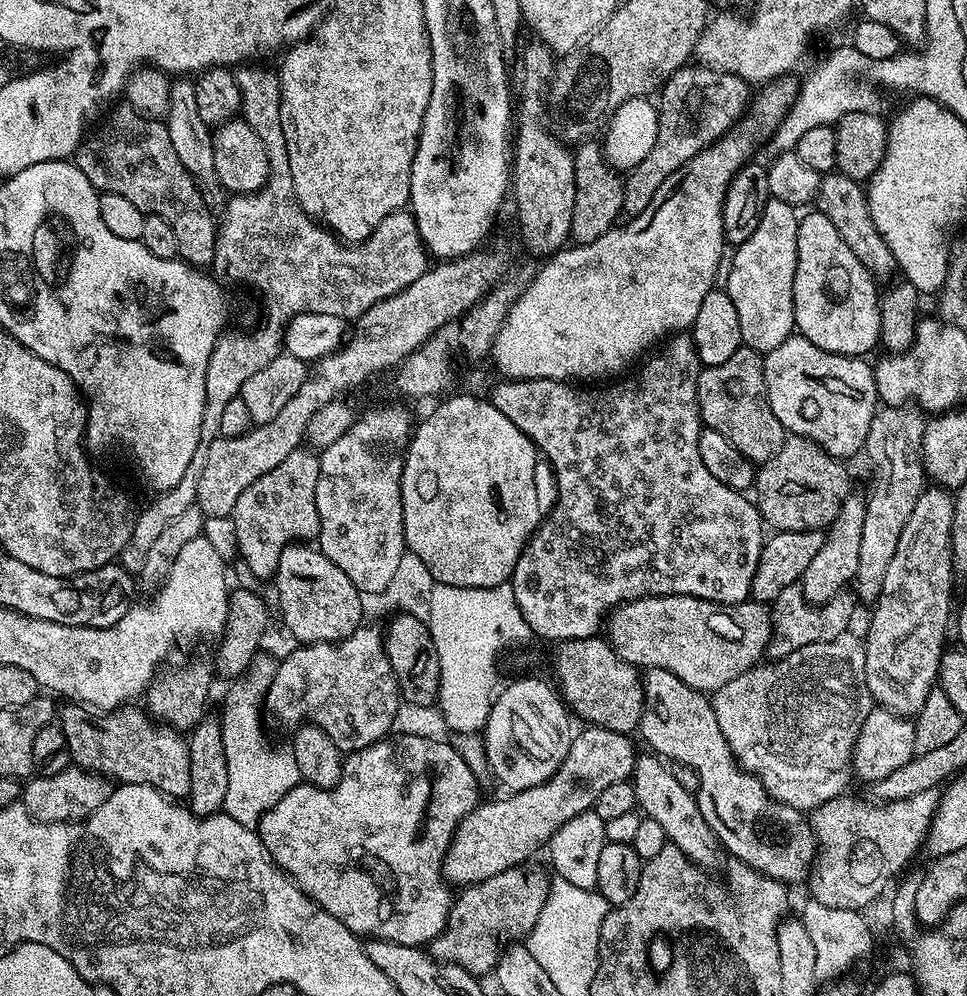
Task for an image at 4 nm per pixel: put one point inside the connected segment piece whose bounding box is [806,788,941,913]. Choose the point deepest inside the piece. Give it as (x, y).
(897, 828)

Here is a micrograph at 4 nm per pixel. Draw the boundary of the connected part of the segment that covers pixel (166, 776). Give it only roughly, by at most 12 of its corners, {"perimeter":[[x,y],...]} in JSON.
{"perimeter":[[147,711],[58,712],[73,765],[112,782],[190,790],[188,741]]}

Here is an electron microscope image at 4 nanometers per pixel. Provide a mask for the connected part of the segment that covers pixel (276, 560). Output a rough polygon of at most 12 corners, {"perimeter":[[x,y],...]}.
{"perimeter":[[301,446],[242,490],[239,559],[271,581],[319,537],[319,455]]}

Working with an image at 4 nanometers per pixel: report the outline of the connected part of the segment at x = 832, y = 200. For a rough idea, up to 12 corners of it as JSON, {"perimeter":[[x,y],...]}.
{"perimeter":[[821,179],[814,208],[872,277],[897,275],[861,181]]}

